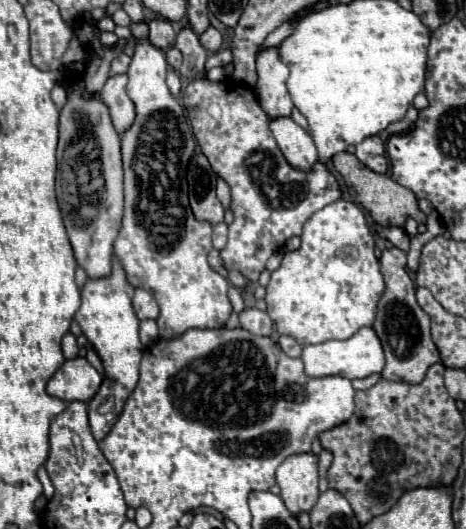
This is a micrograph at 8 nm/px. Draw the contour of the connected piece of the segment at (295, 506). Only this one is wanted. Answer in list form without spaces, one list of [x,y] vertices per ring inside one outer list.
[[[313,453],[291,455],[277,469],[277,485],[281,487],[281,499],[289,513],[309,513],[319,499],[317,489],[317,457]]]

